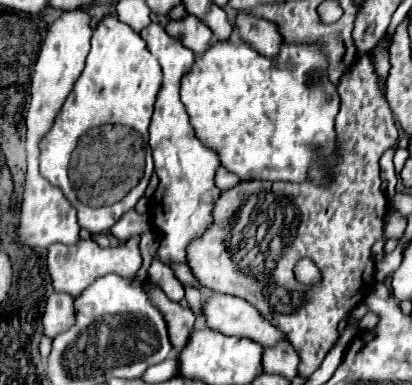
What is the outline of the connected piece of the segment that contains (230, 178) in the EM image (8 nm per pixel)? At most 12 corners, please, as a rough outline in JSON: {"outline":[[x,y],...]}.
{"outline":[[224,169],[216,173],[216,185],[222,191],[232,189],[238,185],[238,179],[234,173]]}

